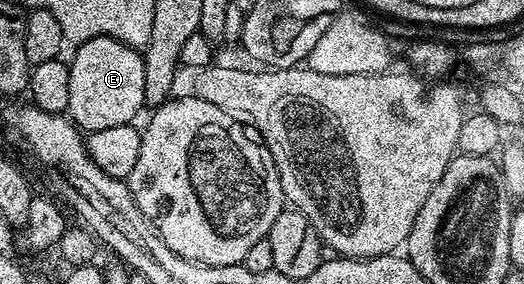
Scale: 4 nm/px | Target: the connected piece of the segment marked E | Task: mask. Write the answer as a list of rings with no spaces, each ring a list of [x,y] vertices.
[[[98,36],[75,47],[68,62],[70,72],[70,104],[67,113],[71,121],[84,132],[117,128],[133,121],[139,110],[145,109],[146,68],[144,56],[133,46],[122,44],[110,36]]]

